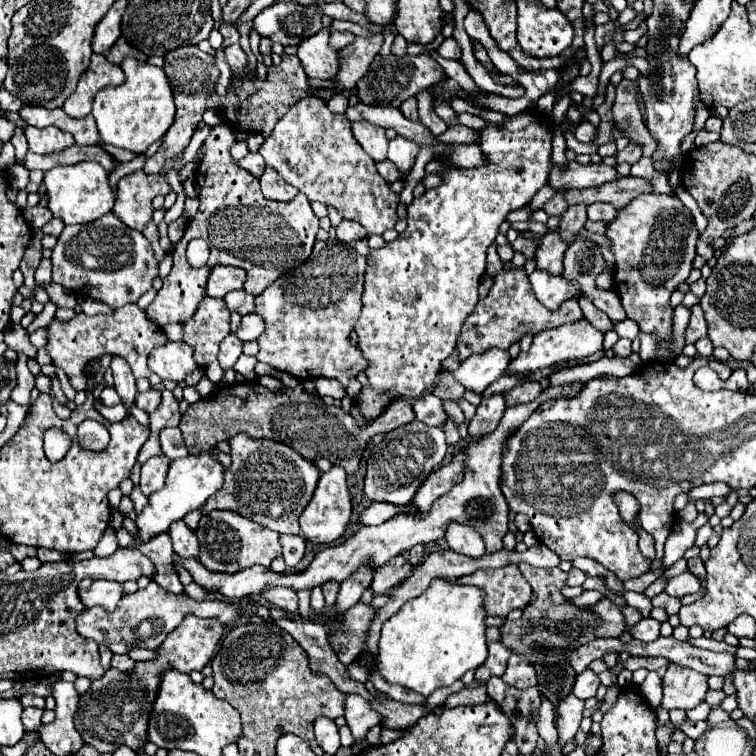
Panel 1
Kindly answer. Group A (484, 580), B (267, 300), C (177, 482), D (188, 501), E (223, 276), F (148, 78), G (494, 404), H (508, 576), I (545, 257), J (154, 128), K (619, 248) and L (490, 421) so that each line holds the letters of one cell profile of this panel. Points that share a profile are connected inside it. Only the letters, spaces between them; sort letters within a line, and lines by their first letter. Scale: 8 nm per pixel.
A H
B
C D
E
F J
G L
I
K

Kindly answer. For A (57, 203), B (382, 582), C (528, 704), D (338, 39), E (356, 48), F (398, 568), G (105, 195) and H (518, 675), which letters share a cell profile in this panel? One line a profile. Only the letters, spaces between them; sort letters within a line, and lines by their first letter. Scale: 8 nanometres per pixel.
A G
B F
C
D
E
H

